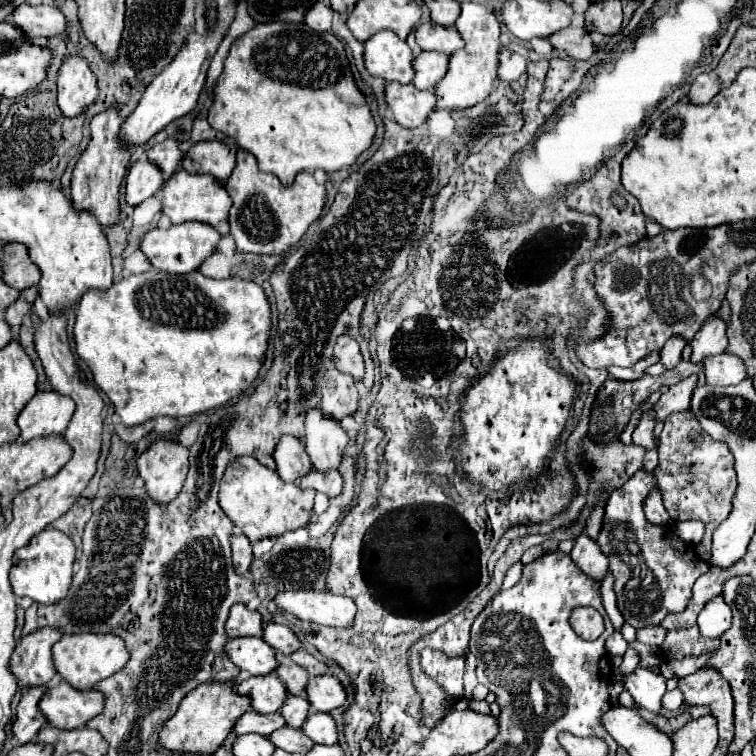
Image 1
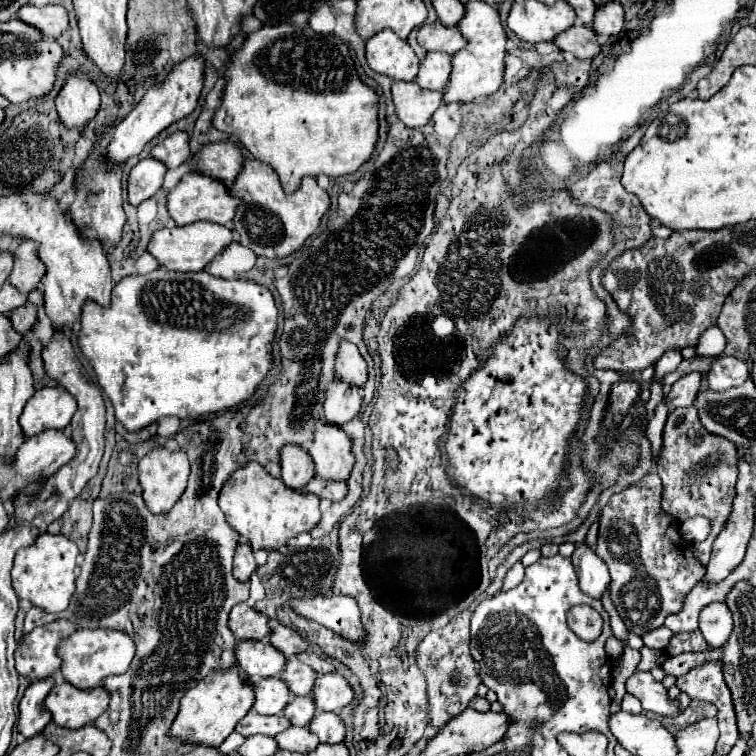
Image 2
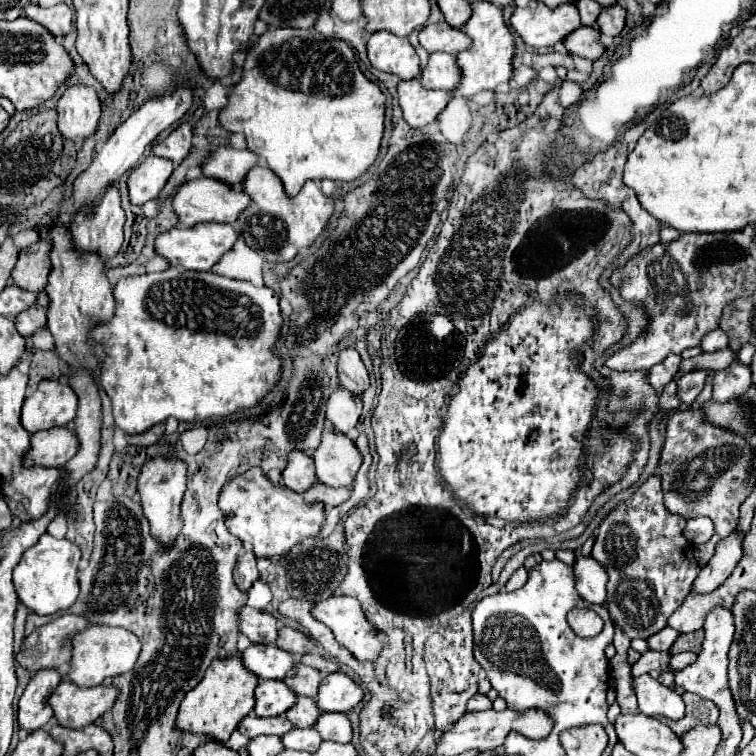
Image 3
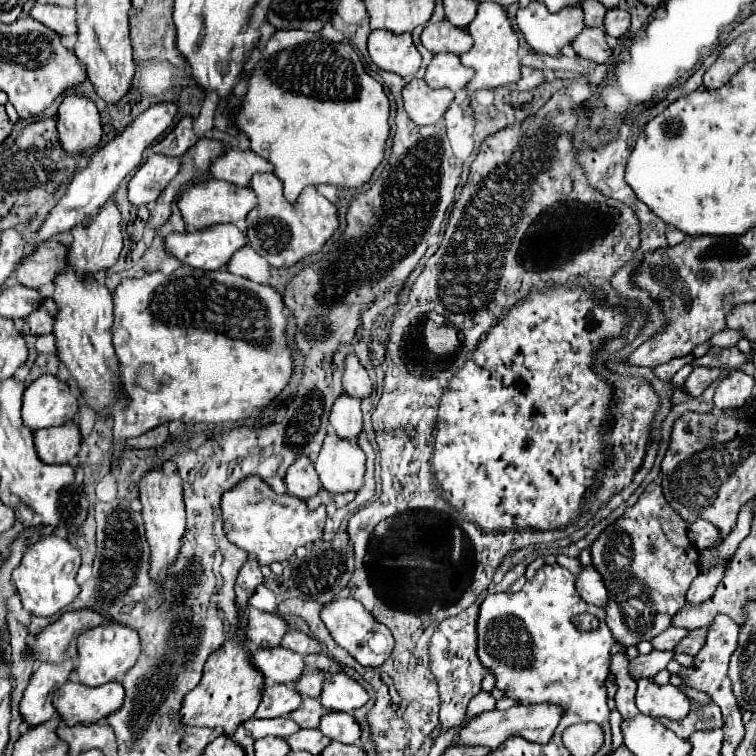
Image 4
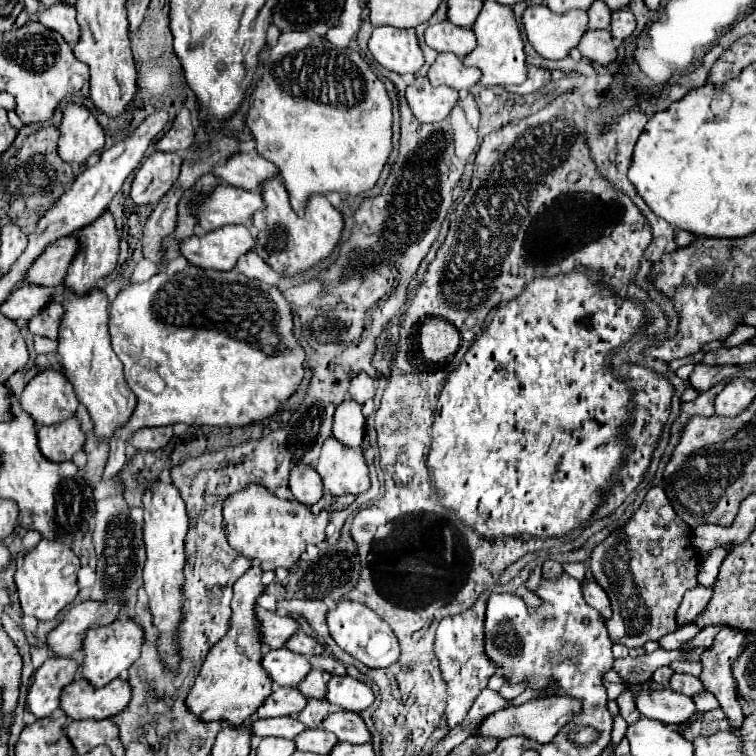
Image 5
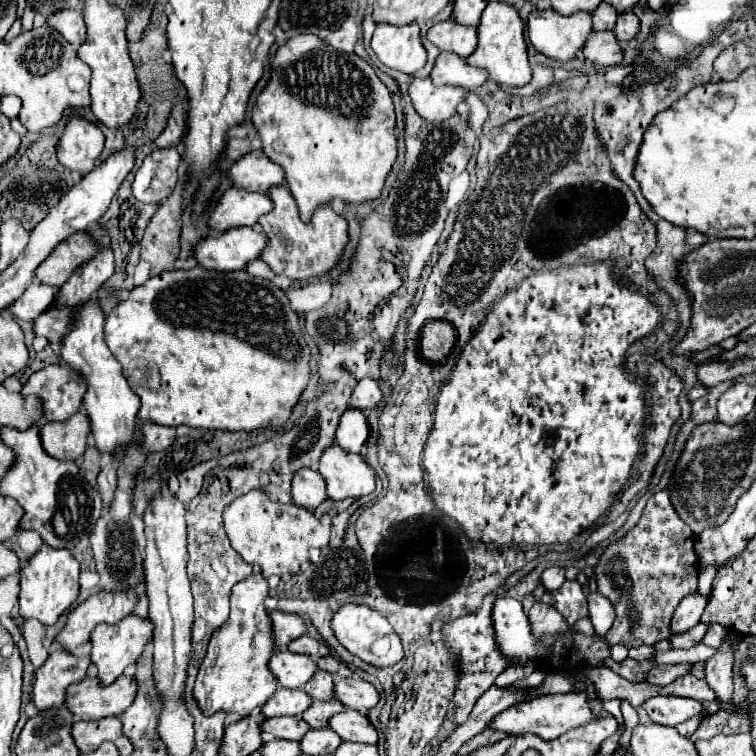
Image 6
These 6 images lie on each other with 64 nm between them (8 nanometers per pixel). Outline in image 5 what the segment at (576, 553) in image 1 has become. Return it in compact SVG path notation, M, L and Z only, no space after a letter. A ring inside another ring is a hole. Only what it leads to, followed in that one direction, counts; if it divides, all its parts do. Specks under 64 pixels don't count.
M584 578L584 580L580 582L580 586L582 586L584 600L586 600L592 608L596 608L604 618L608 618L608 614L610 614L612 610L610 610L610 600L608 600L606 592L602 590L602 586L600 586L594 578Z

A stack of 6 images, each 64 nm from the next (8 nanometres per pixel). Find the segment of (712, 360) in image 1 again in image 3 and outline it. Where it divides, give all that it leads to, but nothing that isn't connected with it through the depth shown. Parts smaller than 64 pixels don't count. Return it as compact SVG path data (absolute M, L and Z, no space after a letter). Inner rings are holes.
M734 360L726 370L714 372L714 380L712 380L714 398L720 402L726 402L728 398L736 398L736 394L742 394L752 384L750 376L752 376L750 368L738 360Z

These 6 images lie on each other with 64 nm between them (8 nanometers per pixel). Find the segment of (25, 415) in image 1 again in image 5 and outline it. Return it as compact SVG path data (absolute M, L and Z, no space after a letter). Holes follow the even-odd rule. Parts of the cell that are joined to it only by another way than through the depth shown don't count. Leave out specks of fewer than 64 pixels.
M44 370L26 384L20 404L36 426L52 426L76 414L78 398L64 372Z

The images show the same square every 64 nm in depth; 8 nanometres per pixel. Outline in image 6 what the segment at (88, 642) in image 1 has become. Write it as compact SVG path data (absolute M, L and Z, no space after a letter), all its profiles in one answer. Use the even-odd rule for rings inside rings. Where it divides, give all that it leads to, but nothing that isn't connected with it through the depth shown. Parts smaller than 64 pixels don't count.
M128 614L118 624L112 624L112 626L110 624L100 624L100 626L94 628L94 632L90 634L90 642L92 642L90 662L98 668L96 676L100 680L100 686L112 684L128 666L136 664L136 660L140 658L150 634L152 634L152 622L142 620L134 614Z

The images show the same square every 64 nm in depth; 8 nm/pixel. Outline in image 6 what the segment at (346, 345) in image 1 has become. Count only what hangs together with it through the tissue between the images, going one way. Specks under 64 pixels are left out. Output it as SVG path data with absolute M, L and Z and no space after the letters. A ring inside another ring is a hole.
M362 378L350 398L350 406L356 406L358 410L366 410L366 408L376 408L378 402L382 400L382 390L378 386L376 380L372 378Z

